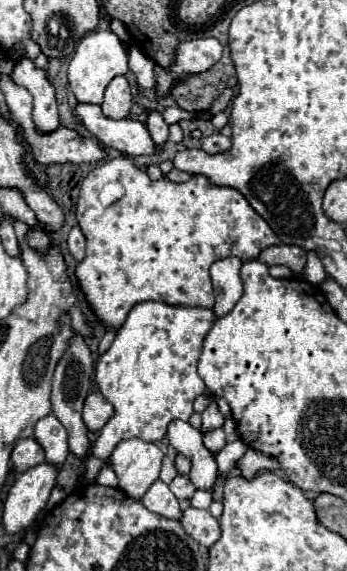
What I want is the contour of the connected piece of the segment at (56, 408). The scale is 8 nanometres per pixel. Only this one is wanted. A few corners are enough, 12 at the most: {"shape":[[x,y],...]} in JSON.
{"shape":[[75,334],[53,374],[53,414],[69,434],[69,450],[85,456],[81,420],[93,358]]}

